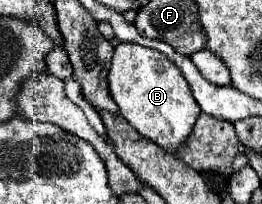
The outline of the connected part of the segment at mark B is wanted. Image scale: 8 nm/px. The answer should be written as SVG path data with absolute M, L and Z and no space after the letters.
M120 43L114 49L108 87L112 99L120 107L120 115L142 137L152 139L170 153L182 147L200 115L200 107L196 107L192 91L188 91L188 83L180 75L180 69L176 69L176 65L162 53L136 43Z

